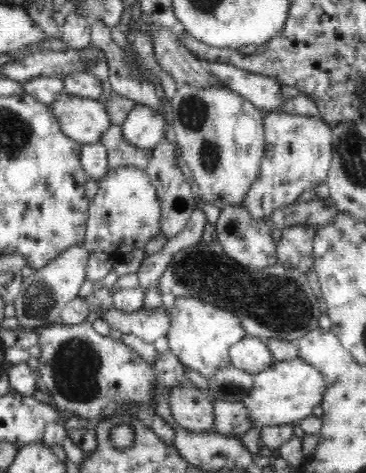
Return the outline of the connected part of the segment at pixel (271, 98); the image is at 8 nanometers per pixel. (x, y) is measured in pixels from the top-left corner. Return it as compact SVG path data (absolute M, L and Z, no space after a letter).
M209 62L210 71L221 85L249 100L264 111L281 107L286 99L281 94L281 84L275 78L254 74L229 63Z

